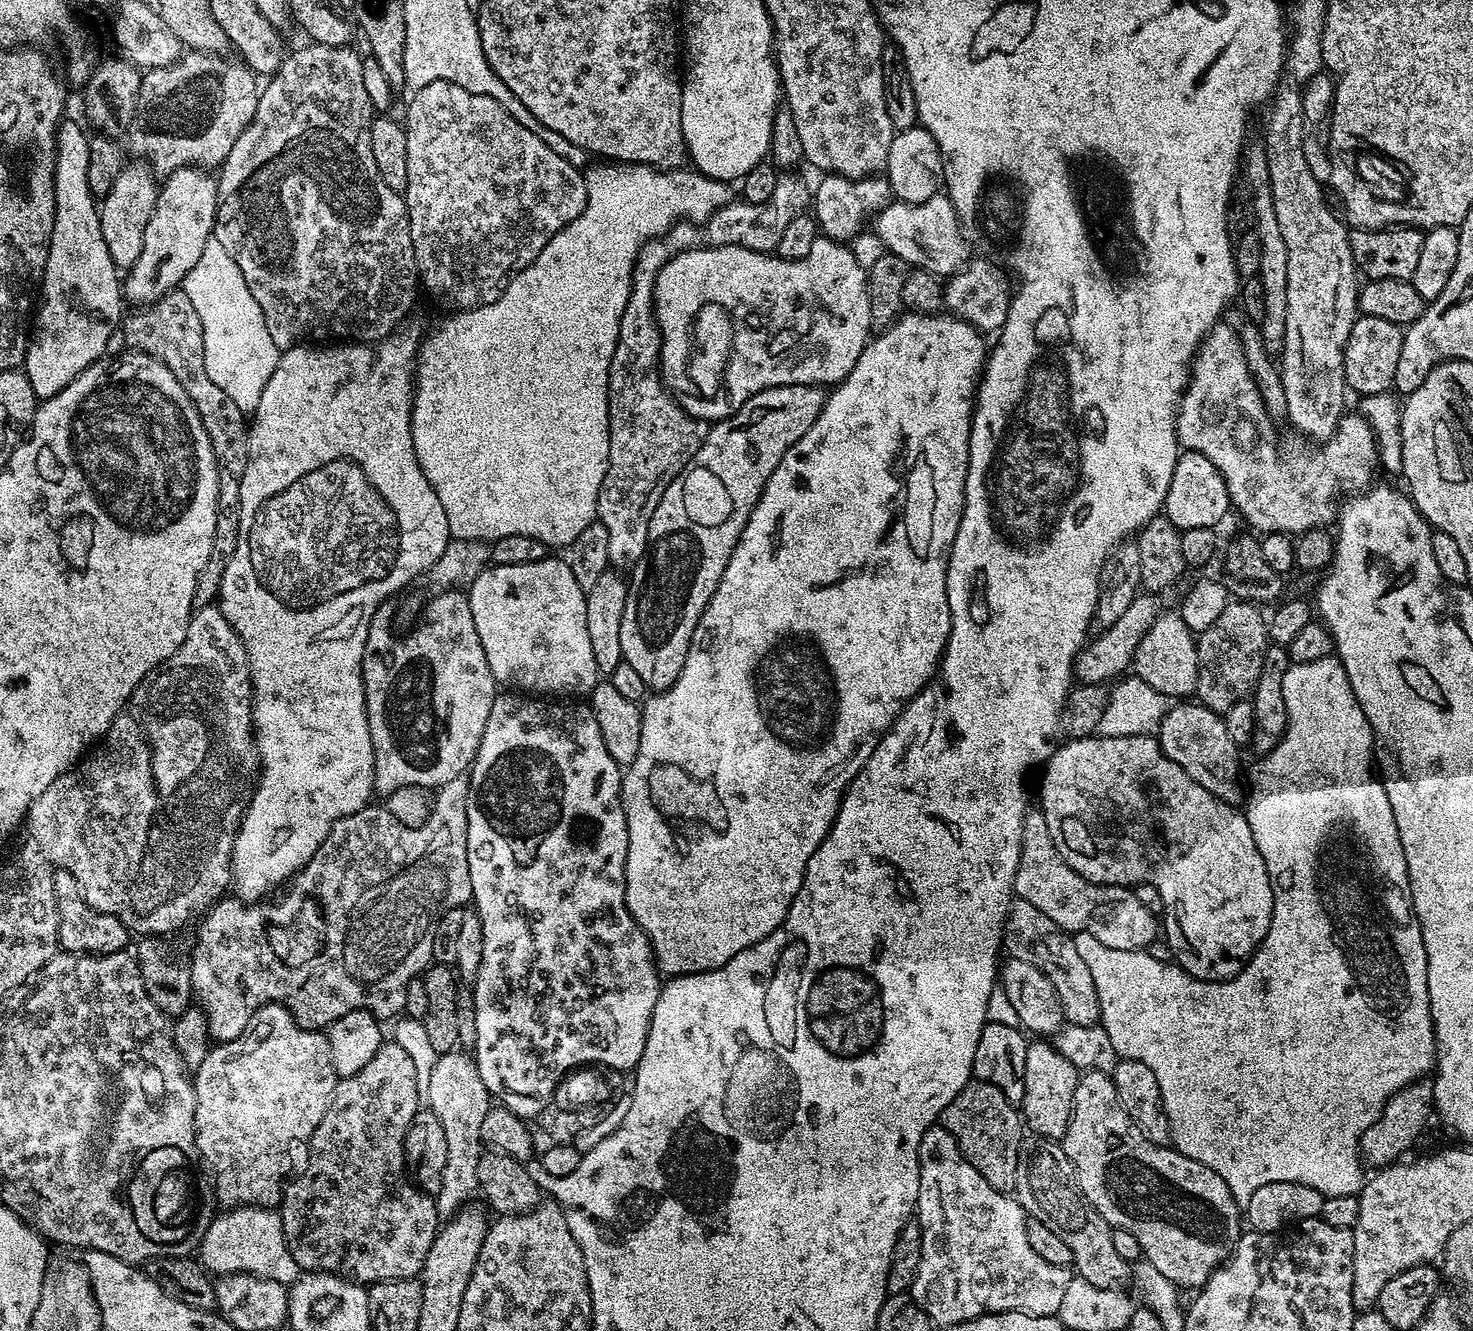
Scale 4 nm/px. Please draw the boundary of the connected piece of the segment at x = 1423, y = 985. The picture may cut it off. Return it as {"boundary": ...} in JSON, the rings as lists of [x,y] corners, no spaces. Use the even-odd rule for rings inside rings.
{"boundary":[[[1335,654],[1318,658],[1318,662],[1292,664],[1282,680],[1282,697],[1285,698],[1288,715],[1284,735],[1278,740],[1276,748],[1260,760],[1261,764],[1257,766],[1246,792],[1246,815],[1258,854],[1262,854],[1262,862],[1266,862],[1266,870],[1270,874],[1274,906],[1270,930],[1244,969],[1230,980],[1195,980],[1191,974],[1183,972],[1179,964],[1158,961],[1147,950],[1110,950],[1110,946],[1102,946],[1094,934],[1078,932],[1072,936],[1078,954],[1082,954],[1090,975],[1094,977],[1100,1024],[1106,1034],[1110,1034],[1117,1057],[1142,1062],[1154,1073],[1154,1078],[1158,1078],[1158,1090],[1162,1094],[1176,1151],[1186,1154],[1186,1158],[1194,1158],[1194,1162],[1210,1166],[1214,1174],[1222,1174],[1222,1182],[1230,1186],[1234,1202],[1241,1206],[1248,1205],[1254,1190],[1271,1184],[1310,1186],[1325,1197],[1357,1195],[1366,1179],[1365,1173],[1360,1173],[1360,1139],[1380,1117],[1388,1099],[1401,1092],[1407,1084],[1427,1077],[1436,1062],[1426,946],[1422,942],[1422,930],[1416,923],[1416,915],[1412,913],[1406,858],[1398,838],[1394,810],[1390,806],[1390,798],[1386,798],[1384,781],[1374,771],[1370,722],[1366,714],[1362,714],[1362,706],[1358,706],[1358,698],[1354,698],[1350,678],[1346,678],[1346,670]]]}

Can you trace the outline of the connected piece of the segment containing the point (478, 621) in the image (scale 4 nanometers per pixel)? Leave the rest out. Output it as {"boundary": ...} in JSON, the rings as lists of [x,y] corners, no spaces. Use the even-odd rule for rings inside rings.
{"boundary":[[[549,558],[524,562],[522,566],[492,564],[474,578],[466,595],[478,638],[482,638],[482,650],[486,650],[486,662],[490,662],[492,677],[501,685],[548,698],[584,698],[596,687],[594,650],[590,646],[590,634],[586,634],[586,593],[578,586],[567,559]]]}

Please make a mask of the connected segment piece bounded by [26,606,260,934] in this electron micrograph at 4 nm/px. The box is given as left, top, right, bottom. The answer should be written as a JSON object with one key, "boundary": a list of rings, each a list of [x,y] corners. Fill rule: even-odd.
{"boundary":[[[219,607],[198,608],[193,611],[192,616],[188,619],[188,633],[180,649],[170,658],[163,660],[154,670],[147,672],[142,678],[142,682],[138,682],[138,686],[124,703],[123,710],[113,718],[112,725],[108,727],[108,731],[102,737],[102,742],[97,743],[83,759],[73,764],[69,771],[62,773],[58,778],[54,778],[54,782],[50,782],[50,786],[46,786],[46,790],[42,790],[42,794],[28,808],[26,828],[32,831],[31,839],[48,855],[49,860],[52,861],[56,868],[65,868],[67,872],[74,874],[74,882],[78,882],[78,886],[82,890],[86,902],[94,910],[118,918],[127,926],[129,933],[132,934],[136,934],[136,932],[144,932],[140,934],[164,934],[160,932],[172,932],[175,928],[182,927],[195,912],[201,911],[200,913],[203,913],[205,909],[215,904],[217,900],[227,893],[224,891],[229,891],[232,882],[232,847],[236,841],[236,832],[240,828],[240,819],[244,817],[244,813],[248,807],[250,789],[253,787],[254,777],[257,775],[259,767],[260,755],[256,749],[256,738],[252,731],[252,675],[250,674],[250,666],[248,665],[246,646],[242,646],[242,642],[234,630],[234,626],[230,626],[230,622],[226,622],[226,618],[221,614]]]}

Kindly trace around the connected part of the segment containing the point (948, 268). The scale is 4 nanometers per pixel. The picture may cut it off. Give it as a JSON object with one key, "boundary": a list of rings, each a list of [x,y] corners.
{"boundary":[[[946,194],[931,196],[921,204],[893,202],[874,217],[874,231],[878,238],[882,238],[887,251],[905,260],[913,269],[925,268],[941,278],[952,277],[970,260],[968,240],[960,227],[962,221]]]}

